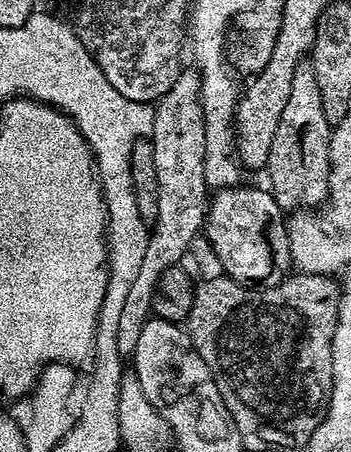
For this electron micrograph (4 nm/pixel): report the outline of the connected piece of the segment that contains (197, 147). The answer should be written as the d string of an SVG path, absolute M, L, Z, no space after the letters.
M192 67L181 70L174 86L160 97L154 107L155 117L150 140L154 147L154 168L158 180L158 215L149 234L145 258L126 295L125 306L118 319L117 344L122 357L130 357L142 327L153 314L153 295L158 279L168 269L175 268L197 233L203 230L207 218L209 188L205 179L205 117L202 115L201 81Z

